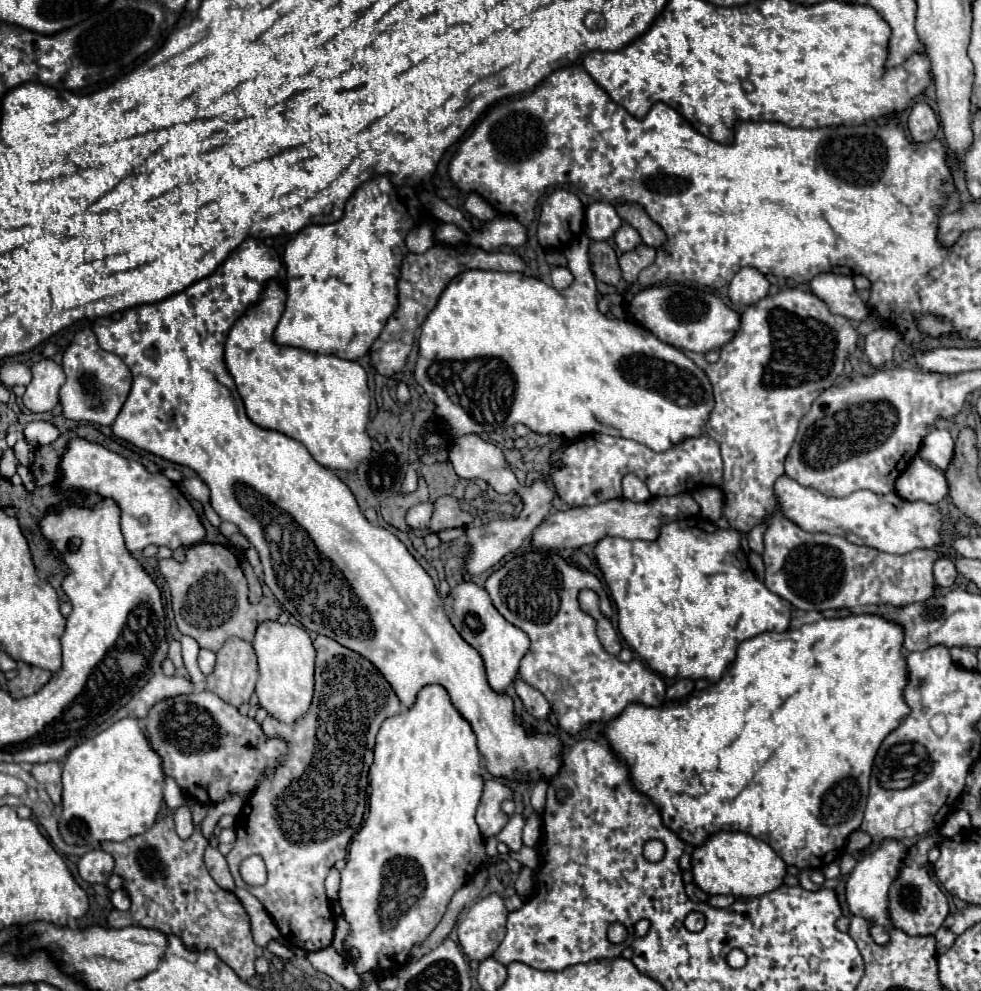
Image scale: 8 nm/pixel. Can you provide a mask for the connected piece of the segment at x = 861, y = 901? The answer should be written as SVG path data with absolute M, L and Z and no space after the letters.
M886 839L874 853L870 853L858 861L858 865L854 867L854 871L850 873L848 883L846 883L846 901L848 901L850 913L872 921L870 933L872 933L874 941L880 945L888 941L888 927L892 927L892 923L888 919L888 889L890 889L890 883L898 877L898 869L900 869L906 849L908 847L902 845L900 841Z

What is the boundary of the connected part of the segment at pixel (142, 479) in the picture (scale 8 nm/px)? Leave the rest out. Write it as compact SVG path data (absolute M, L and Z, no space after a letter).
M72 439L60 463L60 489L80 489L82 493L98 493L112 497L122 509L122 533L130 551L148 545L166 545L170 549L190 547L204 541L204 525L192 505L184 499L178 487L162 473L148 473L140 463L124 459L102 445L84 439Z

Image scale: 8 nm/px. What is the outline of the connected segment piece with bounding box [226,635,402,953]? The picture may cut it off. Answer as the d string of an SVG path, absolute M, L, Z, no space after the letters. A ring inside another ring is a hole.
M318 635L314 639L314 647L316 685L312 705L304 717L288 725L272 715L262 721L262 729L266 731L266 735L282 735L288 741L288 755L274 775L260 781L258 789L252 793L252 797L236 817L236 843L226 855L236 887L248 889L270 913L282 937L290 945L300 947L306 953L326 949L332 943L334 919L330 911L330 901L324 891L324 879L330 867L338 859L346 857L346 847L362 823L368 799L368 769L374 759L374 739L378 735L378 729L384 719L402 713L400 699L396 697L392 685L366 657L326 635ZM250 855L260 855L266 863L268 881L262 887L246 885L238 873L240 861Z

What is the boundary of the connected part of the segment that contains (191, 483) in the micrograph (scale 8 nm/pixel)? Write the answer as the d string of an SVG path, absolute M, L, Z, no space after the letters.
M188 477L188 479L184 481L184 489L186 489L194 499L198 499L202 505L208 503L210 491L208 491L208 487L206 487L206 483L204 483L202 479L198 479L198 477Z

